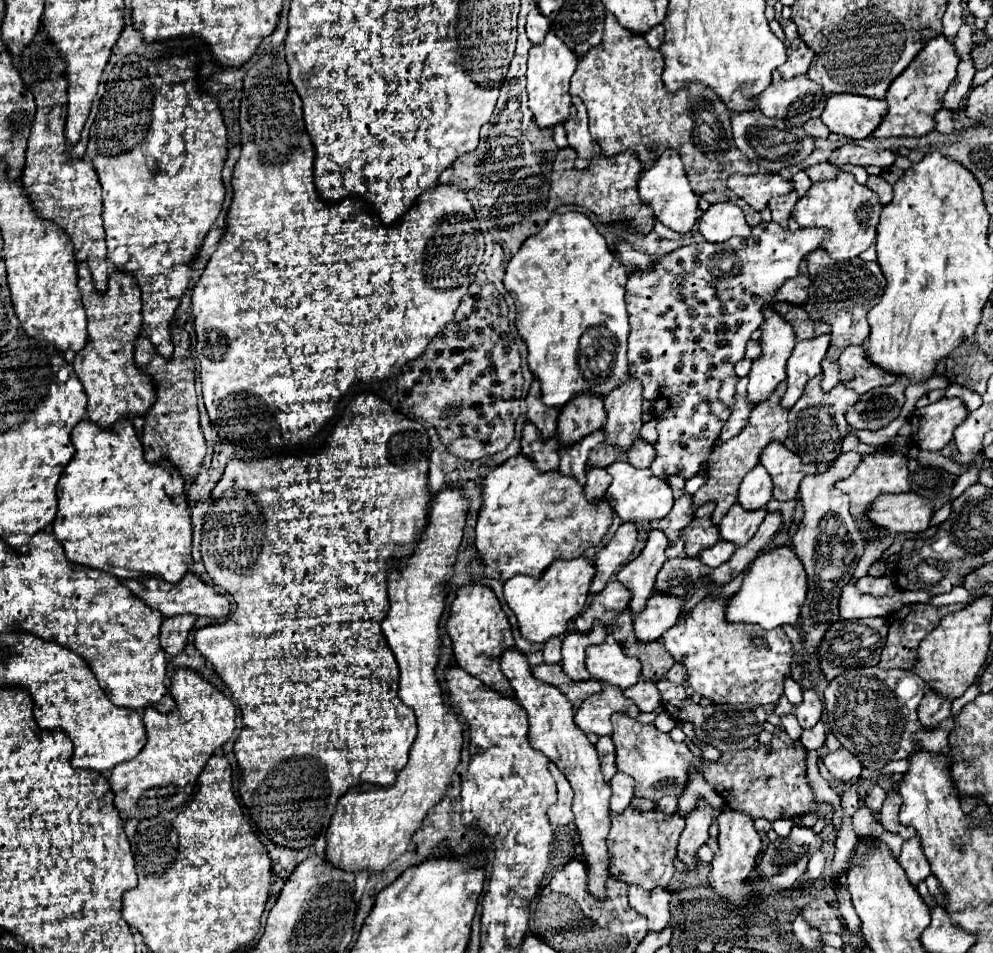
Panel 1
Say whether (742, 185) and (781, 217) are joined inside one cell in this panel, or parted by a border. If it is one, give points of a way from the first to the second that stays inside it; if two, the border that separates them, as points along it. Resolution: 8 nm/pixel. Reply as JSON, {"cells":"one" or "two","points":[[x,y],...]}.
{"cells":"two","points":[[768,207],[770,199],[773,199],[777,196],[788,194],[794,188]]}

